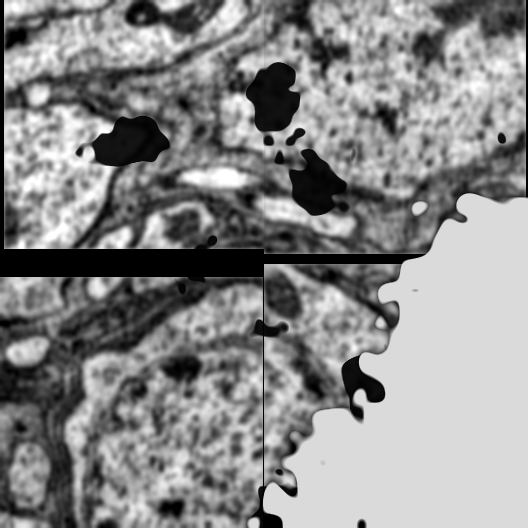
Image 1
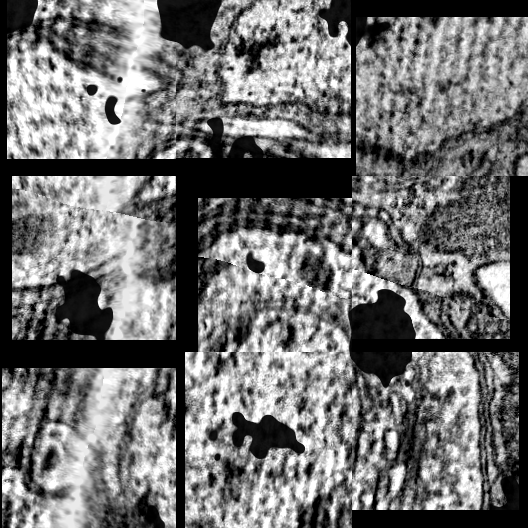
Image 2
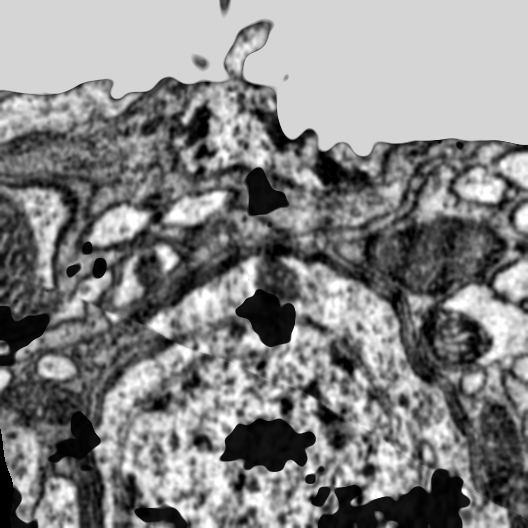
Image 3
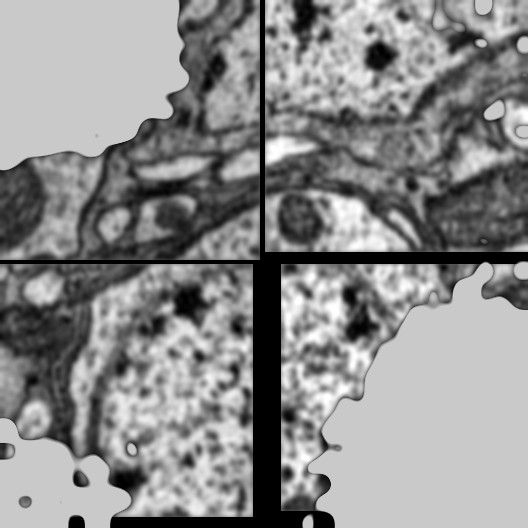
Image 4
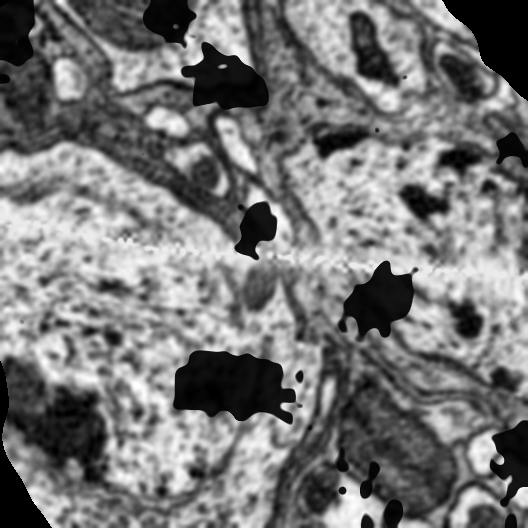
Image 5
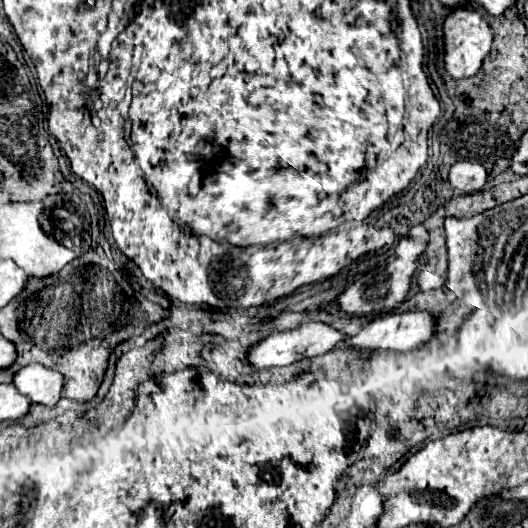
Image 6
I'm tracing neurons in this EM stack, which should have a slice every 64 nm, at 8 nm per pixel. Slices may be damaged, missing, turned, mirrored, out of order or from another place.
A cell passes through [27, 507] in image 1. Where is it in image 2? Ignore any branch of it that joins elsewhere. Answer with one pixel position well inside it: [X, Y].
[58, 452]

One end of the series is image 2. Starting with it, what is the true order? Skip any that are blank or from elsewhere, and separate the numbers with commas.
2, 1, 4, 5, 6, 3

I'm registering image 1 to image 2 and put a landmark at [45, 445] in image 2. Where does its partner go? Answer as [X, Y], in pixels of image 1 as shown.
[24, 464]

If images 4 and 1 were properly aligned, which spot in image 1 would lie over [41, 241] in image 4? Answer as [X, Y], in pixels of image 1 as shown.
[14, 297]

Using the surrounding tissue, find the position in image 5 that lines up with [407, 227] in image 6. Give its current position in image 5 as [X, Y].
[150, 129]

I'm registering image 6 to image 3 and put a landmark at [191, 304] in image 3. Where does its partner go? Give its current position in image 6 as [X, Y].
[348, 258]

